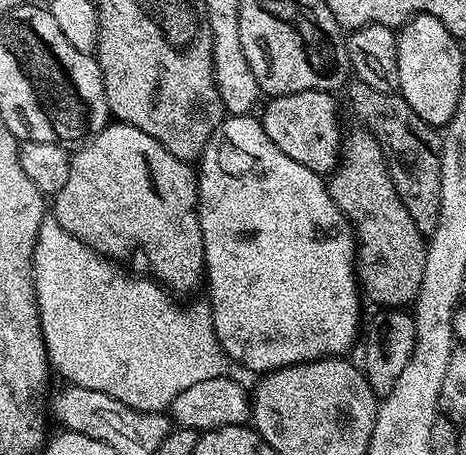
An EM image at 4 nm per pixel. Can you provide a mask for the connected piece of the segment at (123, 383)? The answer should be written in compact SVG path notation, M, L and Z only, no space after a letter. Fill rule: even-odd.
M43 225L45 233L37 233L37 248L33 250L33 290L37 293L37 316L41 321L41 338L45 341L45 356L49 359L49 364L54 370L57 369L66 378L70 385L87 387L91 391L103 391L119 403L123 403L132 409L138 409L144 413L159 413L168 410L169 404L179 395L179 391L187 391L194 383L203 383L203 379L215 379L226 376L227 358L221 349L219 339L215 335L213 326L213 311L209 307L208 300L193 301L189 306L176 305L174 294L170 290L162 287L156 280L143 275L139 281L125 281L125 301L93 301L93 297L85 297L85 293L93 293L89 285L85 285L85 273L77 273L73 265L65 265L65 253L61 249L69 249L69 253L81 253L77 245L73 245L73 237L61 225L57 229L49 229L49 225Z

